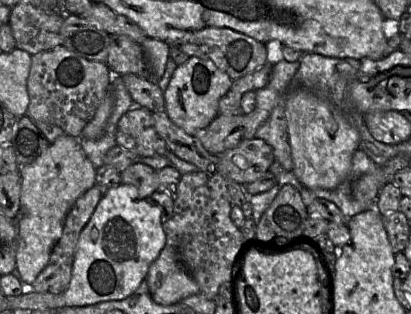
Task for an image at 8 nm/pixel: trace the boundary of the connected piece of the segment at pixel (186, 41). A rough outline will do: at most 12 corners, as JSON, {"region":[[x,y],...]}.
{"region":[[228,27],[175,45],[212,60],[232,80],[267,63],[265,43]]}

